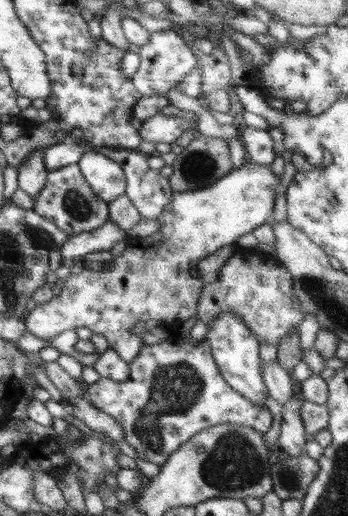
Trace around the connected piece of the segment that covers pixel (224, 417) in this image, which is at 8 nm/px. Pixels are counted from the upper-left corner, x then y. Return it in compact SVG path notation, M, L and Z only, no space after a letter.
M166 337L159 342L145 341L139 355L128 365L130 379L117 382L100 377L97 383L84 386L85 397L95 408L101 409L103 414L116 419L125 434L125 440L135 449L135 455L145 461L162 466L170 454L182 447L183 443L211 427L232 424L251 429L257 434L265 434L273 423L273 415L267 408L250 403L249 399L225 382L207 341L200 341L196 346L185 343L182 338L174 340Z

